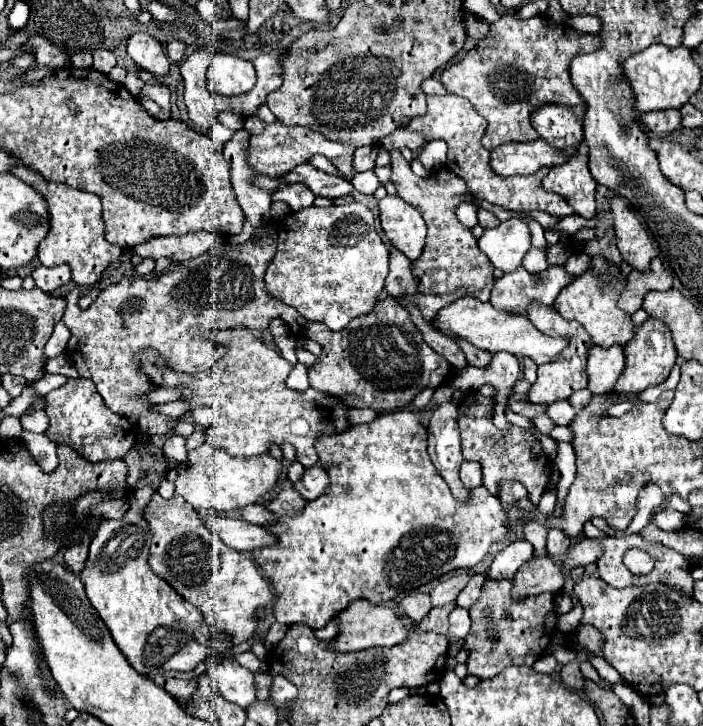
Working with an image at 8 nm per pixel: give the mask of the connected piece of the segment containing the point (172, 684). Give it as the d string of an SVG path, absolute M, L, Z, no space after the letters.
M177 677L167 679L165 685L163 685L163 689L165 689L171 697L175 697L179 703L185 701L185 699L189 699L191 693L195 691L195 687L197 687L197 679L177 679Z

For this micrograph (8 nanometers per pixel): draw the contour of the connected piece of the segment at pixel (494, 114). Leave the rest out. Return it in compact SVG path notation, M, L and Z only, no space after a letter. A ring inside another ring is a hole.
M507 13L491 25L485 41L475 45L471 51L467 51L467 55L461 61L453 63L451 67L447 67L443 71L443 85L445 85L447 93L465 97L473 105L473 109L487 119L489 125L487 125L487 133L483 137L485 149L495 149L501 143L509 143L509 141L515 141L515 143L535 141L535 139L539 139L539 135L531 127L531 121L529 121L533 109L541 103L561 103L561 105L571 105L571 107L583 103L583 97L577 93L577 89L571 83L569 65L571 65L573 57L577 57L581 53L597 51L601 45L603 45L603 41L599 35L579 33L569 23L555 23L547 15L521 19L517 13ZM517 89L519 89L521 99L511 101L511 93L515 93Z

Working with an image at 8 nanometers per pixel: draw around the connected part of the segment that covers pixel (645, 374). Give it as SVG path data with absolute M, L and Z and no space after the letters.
M651 317L643 325L635 327L633 339L623 349L625 349L625 369L613 389L613 393L619 393L619 395L641 393L647 387L663 383L669 377L669 371L677 359L677 351L675 351L669 329L661 321L655 321Z

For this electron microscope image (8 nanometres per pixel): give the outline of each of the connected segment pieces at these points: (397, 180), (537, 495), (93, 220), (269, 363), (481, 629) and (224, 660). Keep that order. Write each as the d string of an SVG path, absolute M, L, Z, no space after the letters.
M391 149L391 183L397 187L397 195L403 197L409 205L413 205L427 223L427 243L419 261L413 263L411 273L417 279L419 293L425 295L445 295L463 291L479 301L489 301L493 289L493 265L479 253L477 239L471 235L471 229L459 223L455 215L455 207L465 203L463 193L467 185L455 177L451 171L433 171L429 177L417 177L409 163L403 159L399 149Z
M471 393L467 395L461 403L459 403L459 417L457 417L459 429L461 429L461 445L463 445L463 457L467 461L477 461L481 463L483 469L483 485L497 495L499 491L499 483L501 481L519 481L527 493L529 493L529 501L533 505L539 503L543 491L549 485L549 479L545 475L545 467L549 466L549 459L545 457L539 441L519 429L519 427L511 427L509 433L501 433L495 425L493 425L493 401L483 405L483 397L479 393Z
M21 159L11 167L11 175L39 191L47 203L49 213L49 233L39 243L37 257L45 267L53 265L69 265L71 269L71 281L77 285L95 285L101 279L101 273L119 259L123 253L117 245L111 245L103 237L103 221L101 221L101 199L93 193L69 189L63 183L47 181L37 171L29 169Z
M225 329L207 333L211 343L227 347L225 357L221 357L211 369L201 375L189 373L169 373L165 385L181 387L181 399L189 401L189 405L217 405L221 417L207 429L207 443L227 451L229 455L263 455L267 453L271 443L283 445L291 443L297 451L297 461L303 467L317 465L319 457L315 453L315 439L325 433L341 433L349 429L347 411L349 407L339 405L335 397L323 397L323 393L315 393L315 389L307 389L305 393L297 393L285 387L285 379L291 373L291 363L283 359L281 353L269 349L263 341L259 341L247 329Z
M487 579L481 589L481 599L469 609L471 631L465 637L463 647L469 651L467 671L481 679L491 679L511 665L533 665L547 649L555 629L555 605L553 593L541 593L537 597L513 599L511 581Z
M213 657L209 661L207 675L211 677L213 689L227 701L241 705L243 709L257 699L253 673L241 667L233 657Z

